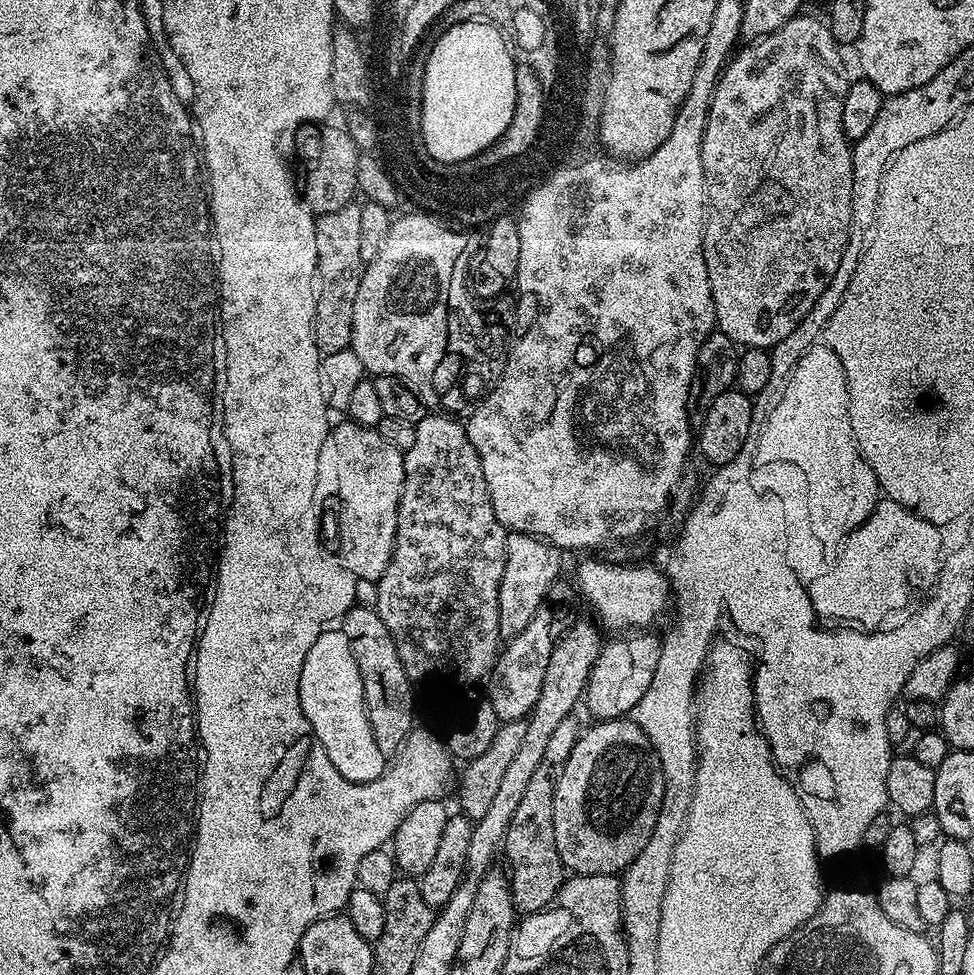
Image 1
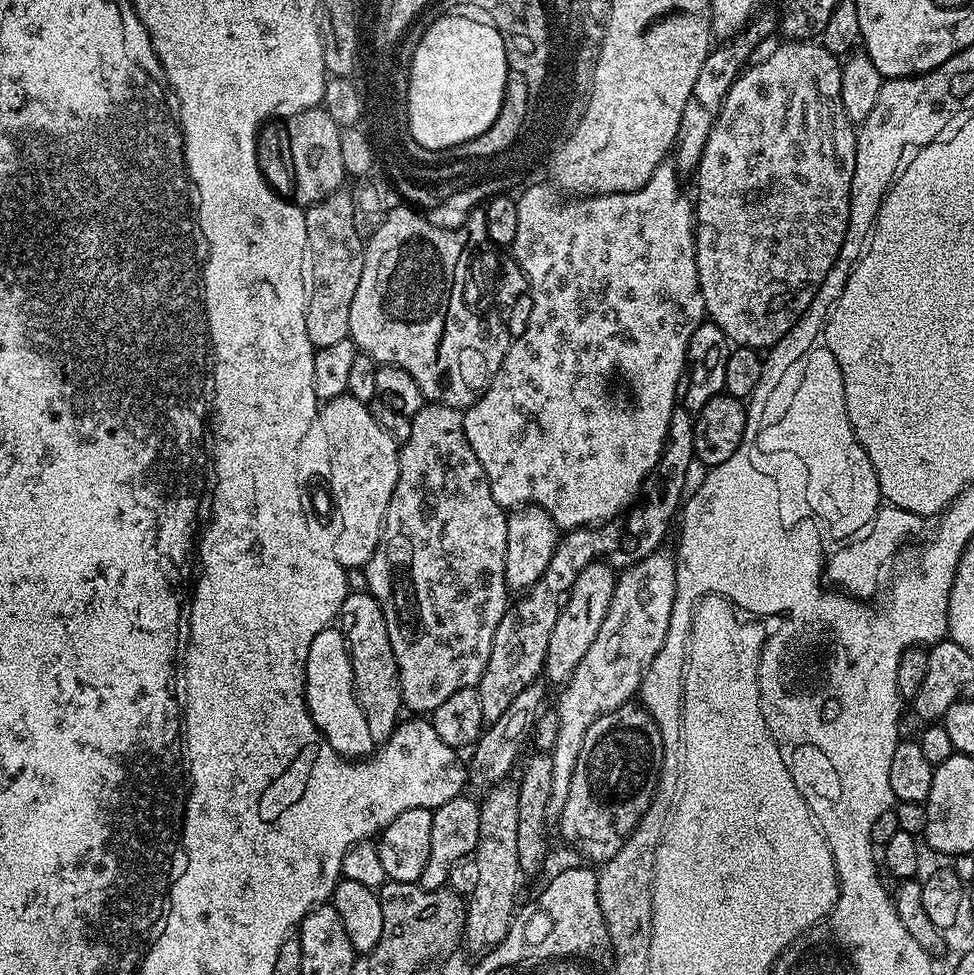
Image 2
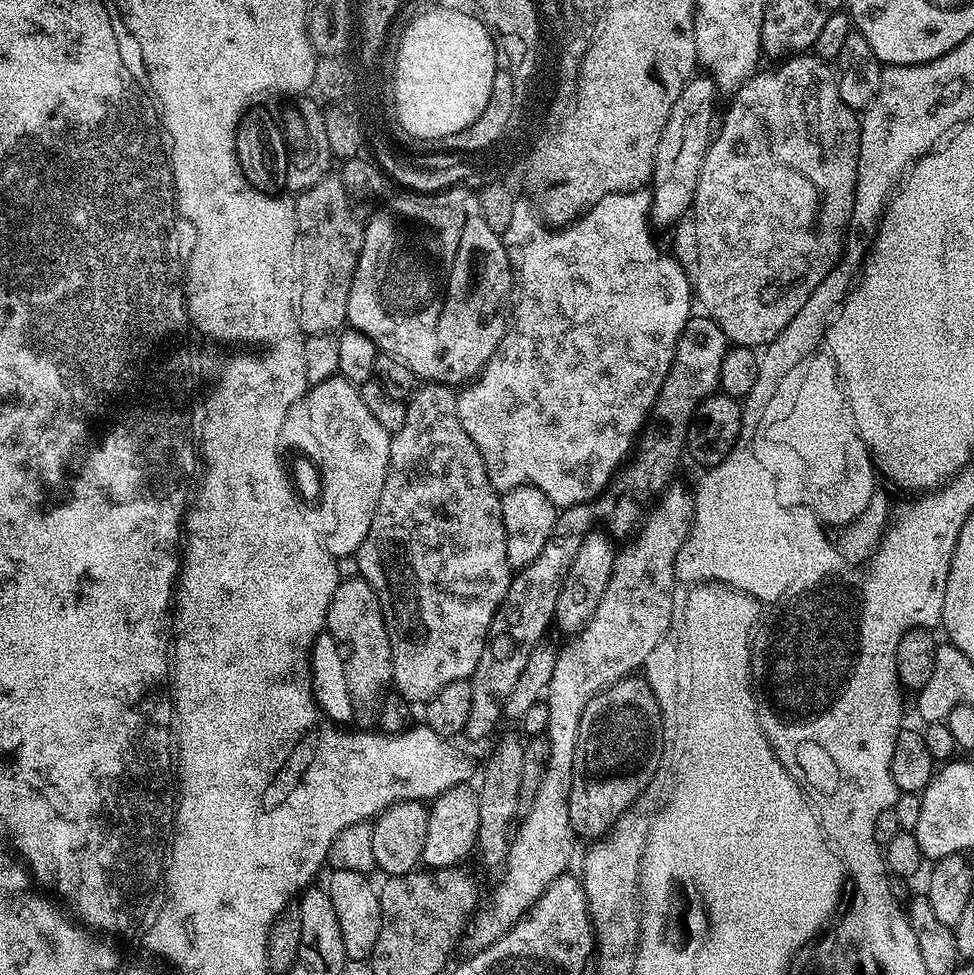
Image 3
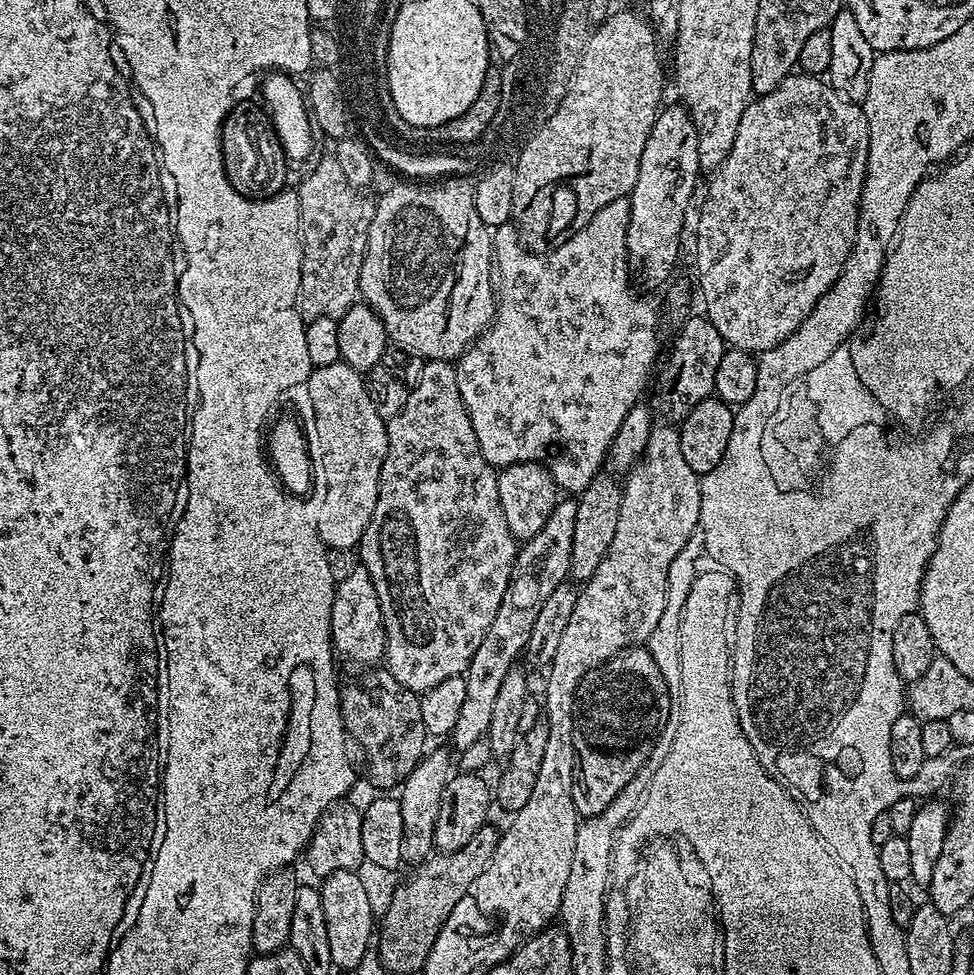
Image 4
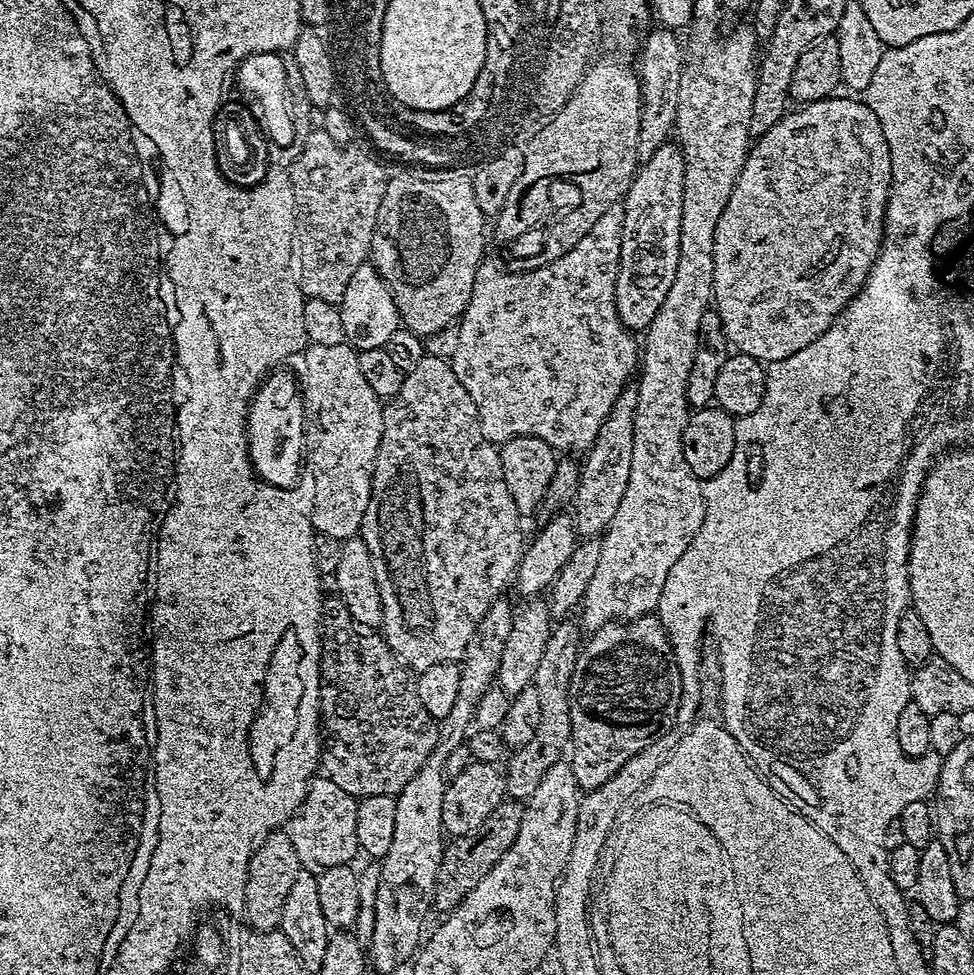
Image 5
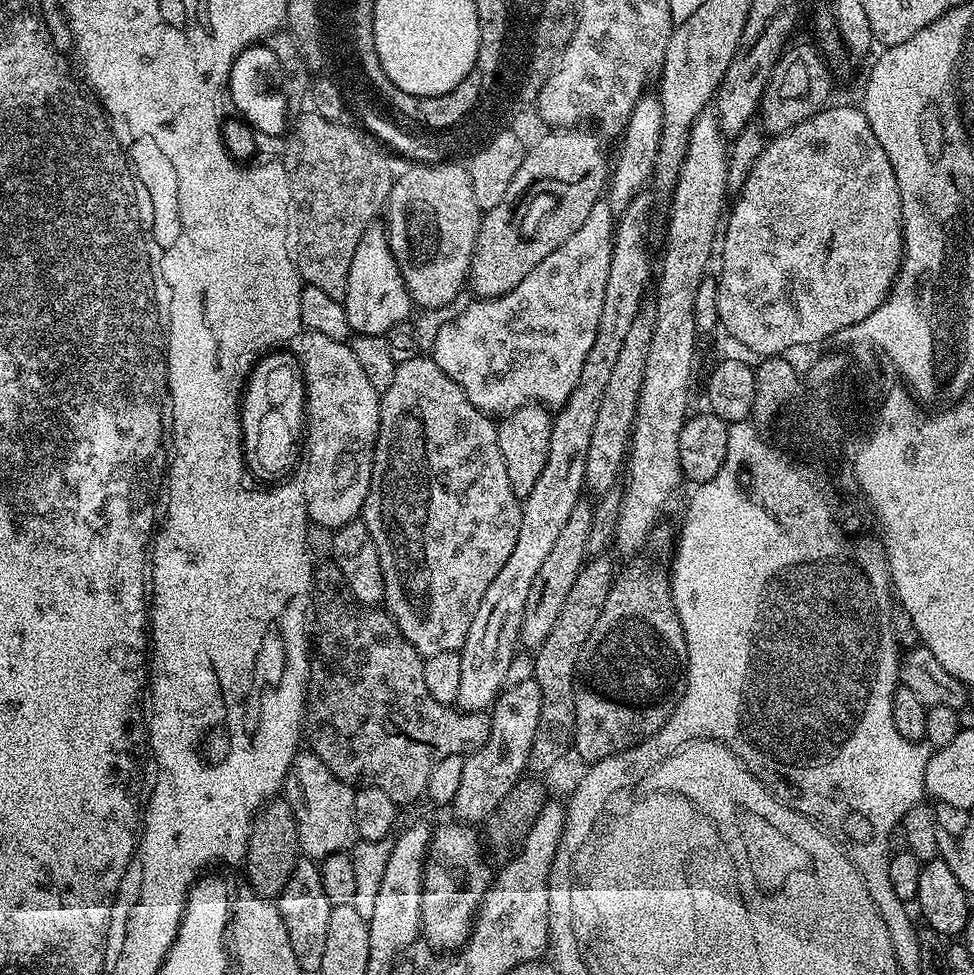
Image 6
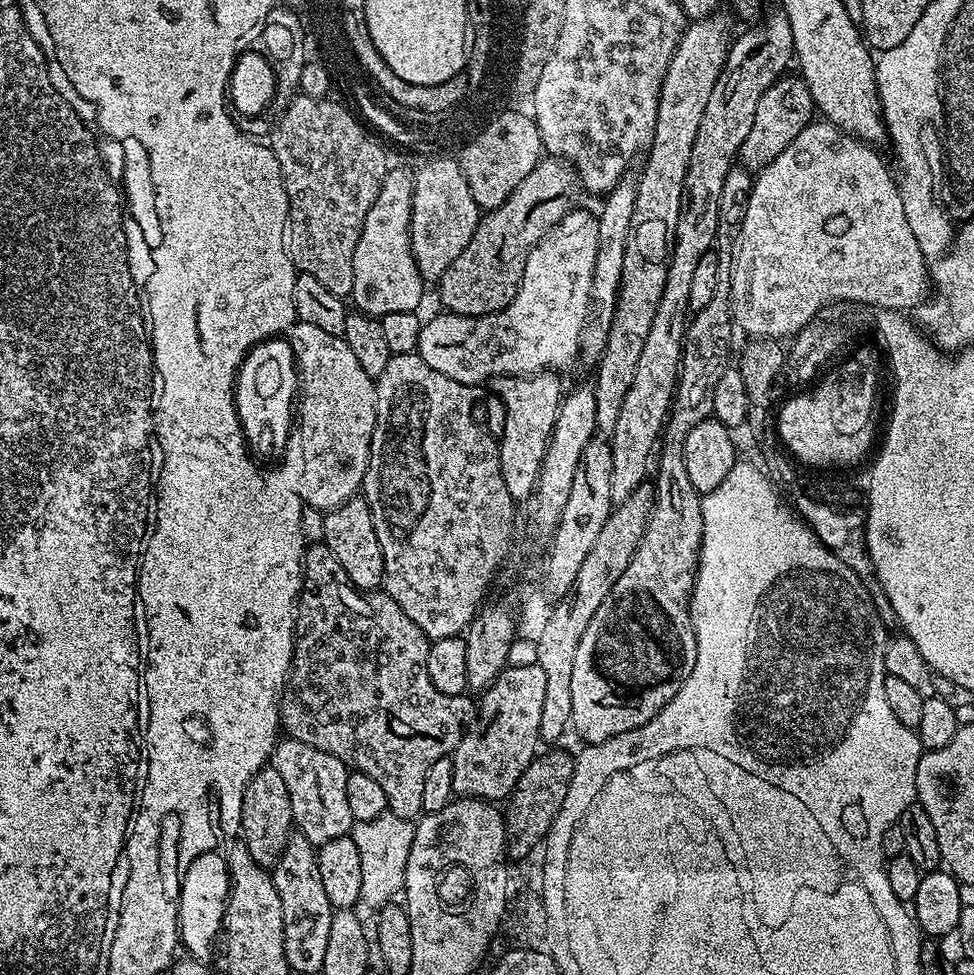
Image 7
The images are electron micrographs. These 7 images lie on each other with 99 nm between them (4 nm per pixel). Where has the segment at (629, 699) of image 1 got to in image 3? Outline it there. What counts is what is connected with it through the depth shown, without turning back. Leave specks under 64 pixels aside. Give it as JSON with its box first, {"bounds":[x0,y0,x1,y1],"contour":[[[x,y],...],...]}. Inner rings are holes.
{"bounds":[466,482,696,949],"contour":[[[672,482],[660,493],[658,499],[647,509],[646,515],[639,525],[638,531],[627,541],[625,548],[616,553],[614,570],[610,574],[610,582],[606,582],[606,594],[602,594],[602,602],[589,618],[588,623],[571,637],[565,648],[558,651],[558,662],[554,662],[554,678],[550,678],[550,686],[546,693],[548,706],[548,761],[543,761],[540,773],[538,794],[534,794],[534,802],[523,813],[514,835],[508,845],[508,856],[505,858],[500,881],[492,892],[492,901],[484,913],[475,917],[474,923],[467,929],[466,940],[473,944],[473,949],[489,948],[500,939],[509,928],[527,913],[536,903],[537,898],[548,889],[560,876],[569,871],[568,863],[572,860],[572,840],[574,833],[570,822],[570,790],[574,774],[574,758],[578,742],[578,726],[582,718],[582,710],[590,698],[596,696],[601,688],[618,682],[624,676],[633,675],[643,669],[646,658],[662,641],[663,635],[670,626],[672,591],[676,585],[676,555],[688,537],[692,528],[692,519],[696,513],[696,502],[691,491],[688,492],[678,482]]]}

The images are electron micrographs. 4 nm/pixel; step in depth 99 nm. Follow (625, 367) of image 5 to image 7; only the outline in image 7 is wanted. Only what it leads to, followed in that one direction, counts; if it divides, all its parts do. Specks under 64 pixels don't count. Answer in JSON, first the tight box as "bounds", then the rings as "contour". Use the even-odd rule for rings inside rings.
{"bounds":[416,206,598,386],"contour":[[[579,206],[573,207],[562,218],[562,222],[555,224],[547,234],[542,237],[536,248],[530,250],[530,258],[526,258],[526,270],[522,282],[518,286],[518,294],[514,294],[514,298],[510,302],[508,308],[503,308],[501,312],[494,314],[486,314],[485,316],[459,316],[447,310],[441,311],[441,316],[436,316],[432,321],[421,323],[420,337],[418,338],[418,346],[416,352],[426,362],[426,366],[430,366],[430,370],[438,370],[438,374],[446,374],[446,378],[454,378],[454,382],[465,386],[473,386],[472,384],[480,384],[483,380],[489,382],[495,381],[501,376],[532,376],[536,372],[545,370],[561,370],[567,364],[577,363],[580,354],[580,339],[582,338],[582,330],[584,322],[588,319],[588,309],[592,307],[592,279],[594,278],[594,258],[598,258],[598,222],[596,221],[597,213],[595,211],[587,212]]]}

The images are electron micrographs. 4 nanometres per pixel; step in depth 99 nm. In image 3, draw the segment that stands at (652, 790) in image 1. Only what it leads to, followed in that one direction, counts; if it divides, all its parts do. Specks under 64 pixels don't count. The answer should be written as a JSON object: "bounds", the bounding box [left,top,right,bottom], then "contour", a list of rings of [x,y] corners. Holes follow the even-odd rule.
{"bounds":[568,675,663,837],"contour":[[[643,675],[624,676],[590,698],[578,726],[568,803],[573,833],[577,837],[607,836],[654,778],[662,752],[663,718],[658,698]]]}

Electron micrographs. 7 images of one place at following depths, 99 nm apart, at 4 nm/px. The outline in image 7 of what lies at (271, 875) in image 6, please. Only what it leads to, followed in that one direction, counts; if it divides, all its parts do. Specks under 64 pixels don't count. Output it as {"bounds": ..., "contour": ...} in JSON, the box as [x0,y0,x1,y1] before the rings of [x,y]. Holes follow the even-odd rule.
{"bounds":[239,766,294,870],"contour":[[[265,766],[250,778],[244,792],[239,793],[240,800],[240,828],[246,850],[250,850],[250,858],[262,868],[269,870],[276,867],[282,858],[282,850],[286,846],[288,837],[293,835],[294,821],[290,794],[286,791],[286,782],[282,782],[282,774],[274,766]]]}

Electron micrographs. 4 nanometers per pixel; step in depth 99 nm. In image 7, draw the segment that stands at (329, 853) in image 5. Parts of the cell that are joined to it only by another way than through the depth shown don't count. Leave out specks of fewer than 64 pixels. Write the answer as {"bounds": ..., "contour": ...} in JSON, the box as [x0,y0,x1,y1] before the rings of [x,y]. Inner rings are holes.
{"bounds":[271,738,354,846],"contour":[[[291,738],[281,739],[277,743],[271,763],[278,770],[278,774],[282,774],[282,782],[286,782],[286,791],[290,794],[292,818],[299,835],[305,836],[313,846],[319,846],[351,833],[354,821],[350,814],[350,805],[346,802],[346,778],[350,771],[347,764],[326,750],[318,750],[306,742],[298,742]]]}

